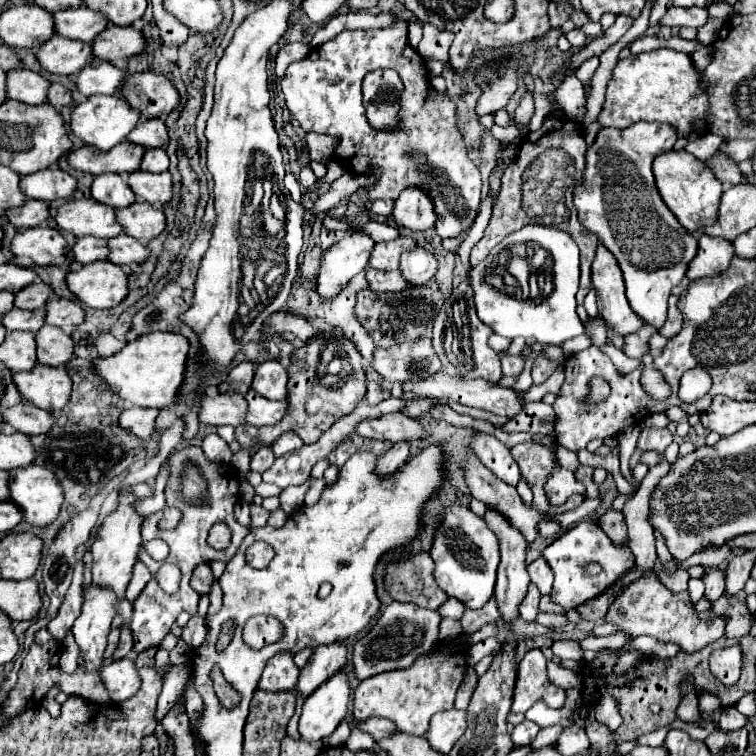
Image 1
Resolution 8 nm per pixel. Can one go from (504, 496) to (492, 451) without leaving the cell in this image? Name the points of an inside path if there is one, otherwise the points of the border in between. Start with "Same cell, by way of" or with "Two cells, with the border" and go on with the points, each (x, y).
Two cells, with the border (474, 453), (482, 462), (482, 465), (490, 468), (490, 471), (498, 479), (516, 488)

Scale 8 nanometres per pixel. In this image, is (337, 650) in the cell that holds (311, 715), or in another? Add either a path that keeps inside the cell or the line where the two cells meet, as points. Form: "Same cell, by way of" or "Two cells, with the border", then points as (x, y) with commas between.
Two cells, with the border (305, 698), (309, 698), (326, 679), (329, 679), (335, 672), (343, 668)

